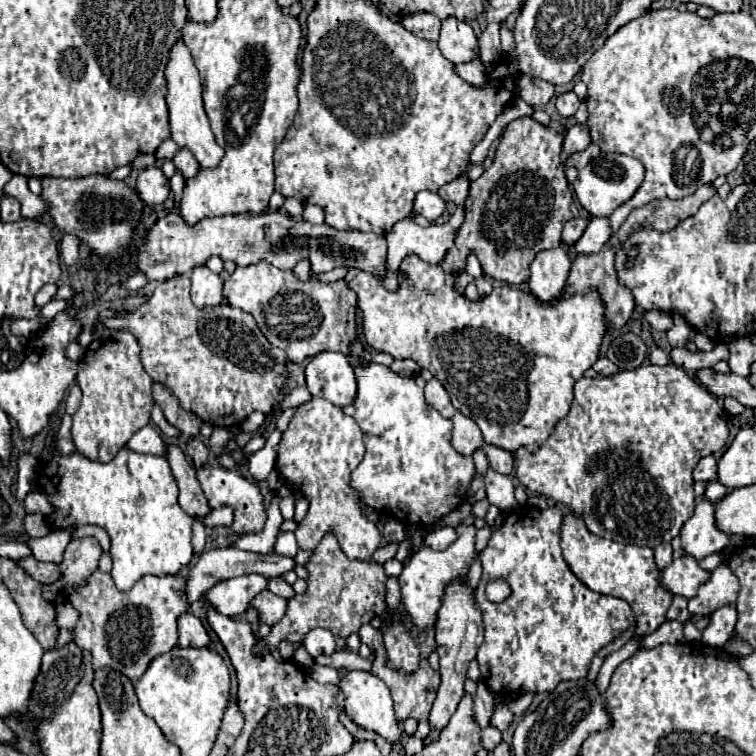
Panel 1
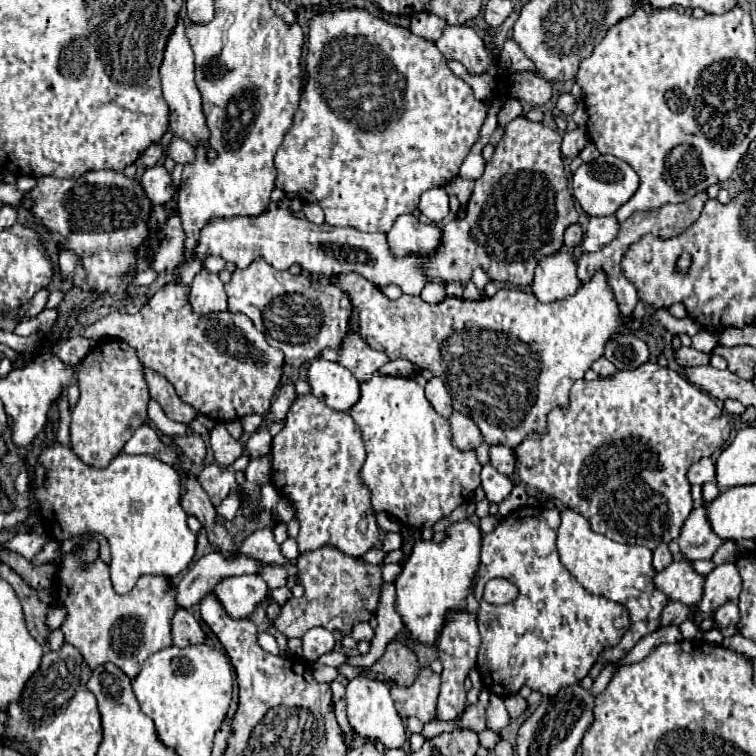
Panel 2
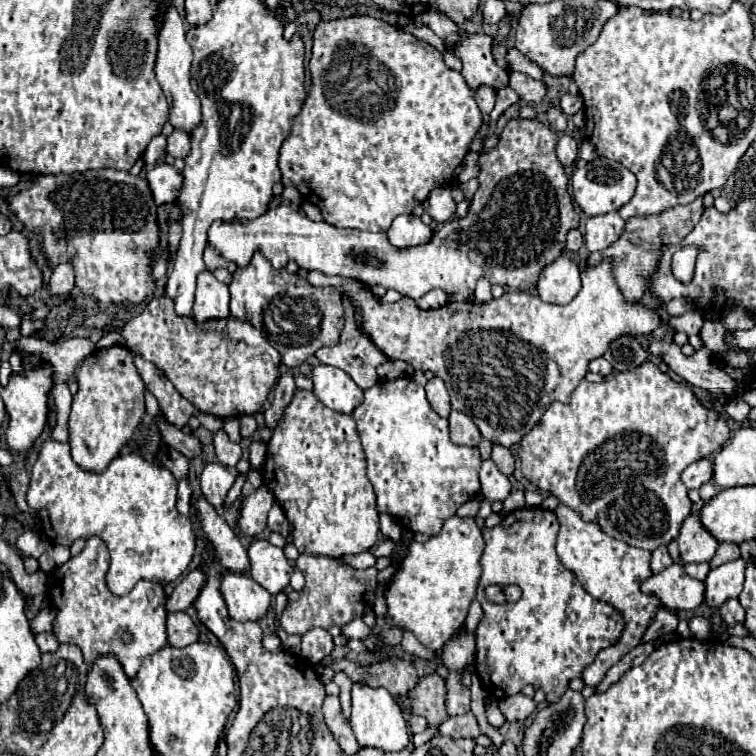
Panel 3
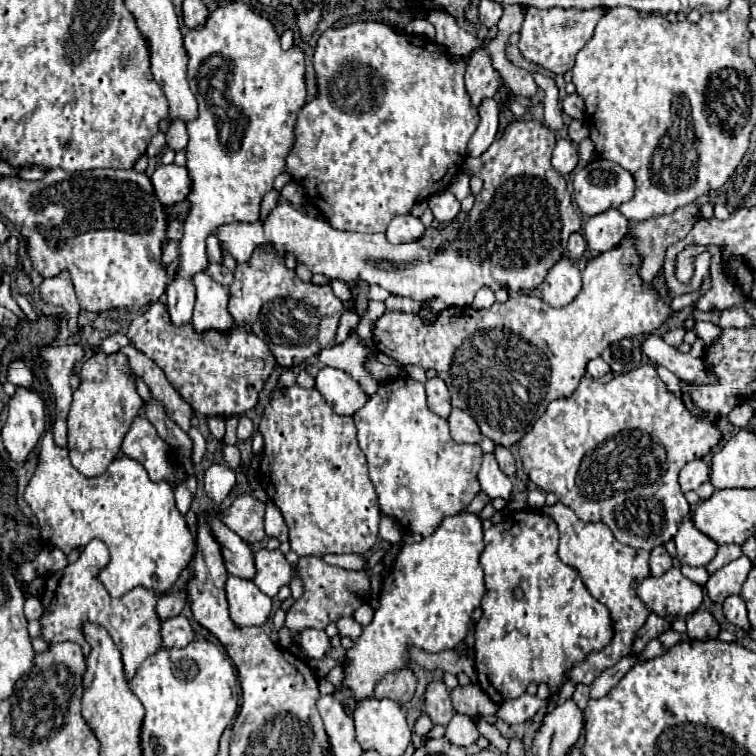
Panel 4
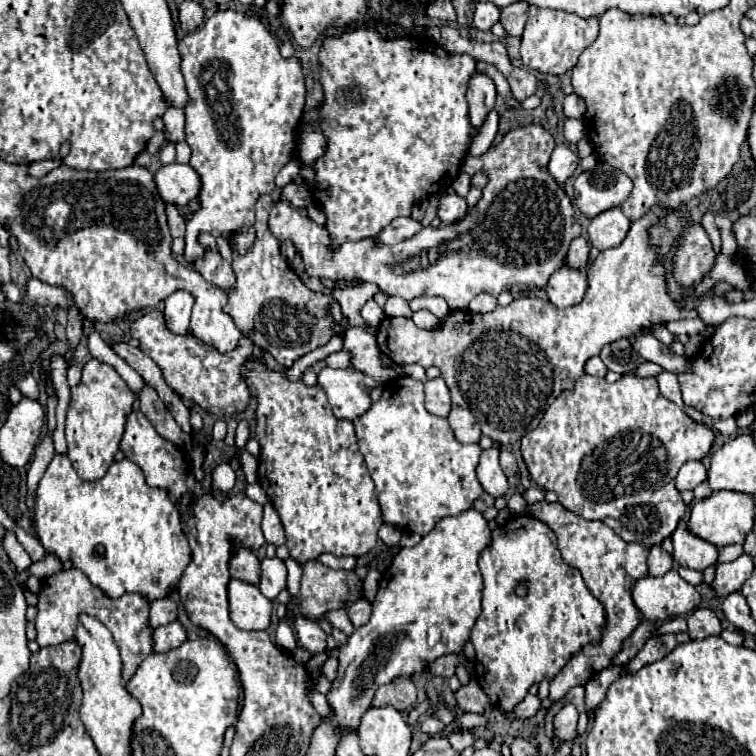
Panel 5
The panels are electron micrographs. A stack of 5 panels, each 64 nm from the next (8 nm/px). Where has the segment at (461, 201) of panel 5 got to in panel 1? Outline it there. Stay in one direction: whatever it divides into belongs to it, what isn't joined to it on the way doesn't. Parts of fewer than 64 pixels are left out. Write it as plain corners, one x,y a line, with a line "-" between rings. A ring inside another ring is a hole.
424,190
424,192
420,192
416,196
414,210
416,210
416,214
422,214
426,220
436,222
444,214
444,210
446,210
446,202
444,202
444,198
438,192

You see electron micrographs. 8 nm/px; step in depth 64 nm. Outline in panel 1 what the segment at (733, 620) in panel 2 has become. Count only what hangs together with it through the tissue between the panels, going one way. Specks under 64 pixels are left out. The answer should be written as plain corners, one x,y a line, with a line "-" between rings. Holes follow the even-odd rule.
734,604
718,608
708,622
708,628
702,632
702,642
712,648
722,648
724,642
734,634
738,612

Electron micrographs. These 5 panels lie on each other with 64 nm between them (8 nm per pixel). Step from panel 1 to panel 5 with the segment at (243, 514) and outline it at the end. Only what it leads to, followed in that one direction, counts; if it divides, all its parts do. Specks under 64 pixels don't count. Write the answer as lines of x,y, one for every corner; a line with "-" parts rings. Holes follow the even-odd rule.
226,462
218,464
212,472
212,488
216,494
226,494
234,486
234,480
236,480
236,474

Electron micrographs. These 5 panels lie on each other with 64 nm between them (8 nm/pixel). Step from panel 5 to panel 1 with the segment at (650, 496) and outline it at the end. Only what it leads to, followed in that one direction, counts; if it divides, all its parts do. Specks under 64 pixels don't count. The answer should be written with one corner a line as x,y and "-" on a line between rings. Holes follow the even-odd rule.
642,364
640,368
634,370
624,370
612,376
596,376
596,378
580,378
574,384
574,400
570,406
570,412
564,420
556,422
554,432
548,436
548,440
536,450
536,452
528,452
528,448
518,448
516,450
516,476
518,480
532,492
544,494
548,498
554,498
556,502
568,506
576,516
584,518
588,530
596,536
614,540
614,542
622,542
622,544
638,544
638,546
650,546
656,548
662,542
670,542
672,538
678,536
680,528
684,526
684,522
692,516
694,512
694,490
692,490
692,470
698,464
700,458
714,454
716,450
722,450
724,444
728,440
728,422
726,422
726,412
720,406
720,402
716,400
716,396
712,396
704,386
700,386
696,382
696,378
688,376
682,368
674,366
674,364
666,364
666,366
656,366
656,364

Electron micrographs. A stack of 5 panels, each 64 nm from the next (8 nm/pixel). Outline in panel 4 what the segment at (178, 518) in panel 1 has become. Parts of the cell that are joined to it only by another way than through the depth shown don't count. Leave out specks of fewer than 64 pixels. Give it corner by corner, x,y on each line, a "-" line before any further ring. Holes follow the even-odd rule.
50,422
51,428
44,434
44,438
40,442
38,468
24,492
24,498
40,524
42,540
48,540
54,548
60,548
68,556
72,550
76,550
76,548
84,550
84,546
90,540
100,538
110,550
110,562
98,572
96,578
104,584
104,588
108,590
108,594
112,598
124,596
126,592
130,592
136,586
154,590
156,594
168,592
174,586
174,582
178,580
180,572
190,564
192,554
194,554
194,538
188,530
184,516
178,512
178,508
174,504
172,486
168,482
148,480
148,472
144,470
144,466
126,456
116,458
102,476
84,478
70,464
68,450
56,448
53,440
53,425
54,422

